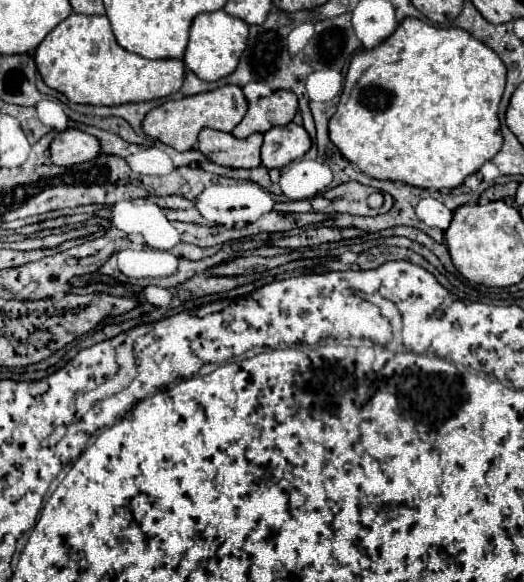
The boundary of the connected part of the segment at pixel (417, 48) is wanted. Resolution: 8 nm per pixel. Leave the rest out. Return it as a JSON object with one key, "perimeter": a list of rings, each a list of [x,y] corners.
{"perimeter":[[[405,18],[395,34],[377,48],[361,50],[349,64],[337,112],[329,120],[331,142],[363,174],[419,188],[453,190],[489,162],[503,144],[497,106],[507,70],[483,42],[459,28],[435,28],[419,18]]]}

